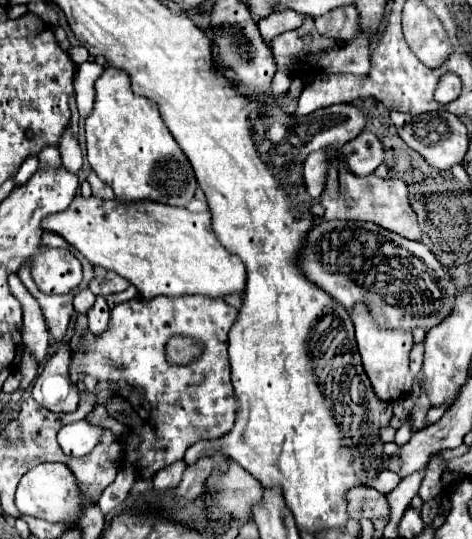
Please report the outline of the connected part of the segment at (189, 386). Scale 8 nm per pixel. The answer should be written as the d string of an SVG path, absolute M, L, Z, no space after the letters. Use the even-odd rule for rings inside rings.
M137 296L129 302L119 304L111 312L111 326L103 336L95 338L91 332L87 334L85 354L73 354L71 368L81 364L81 374L99 378L99 386L103 388L99 394L99 402L101 398L109 396L109 404L107 404L109 414L113 416L115 412L123 412L127 426L143 438L139 446L141 456L133 462L141 478L151 480L159 470L171 466L177 460L183 460L185 450L195 442L213 440L231 432L235 424L237 400L235 400L235 392L229 376L231 368L229 368L229 356L227 356L227 334L235 318L237 318L237 310L229 306L223 298L207 300L207 296L179 296L179 300L171 300L165 296L157 296L147 300ZM175 334L183 334L203 342L205 350L201 358L195 360L191 366L167 364L165 344ZM109 384L113 384L115 390L109 390Z

